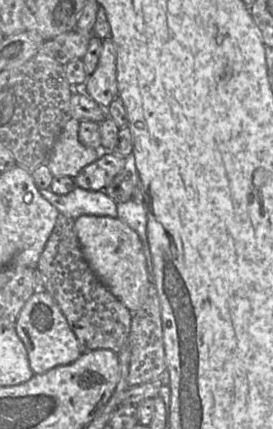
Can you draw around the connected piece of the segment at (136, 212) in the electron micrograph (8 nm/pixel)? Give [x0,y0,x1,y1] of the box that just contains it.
[117,199,153,282]

